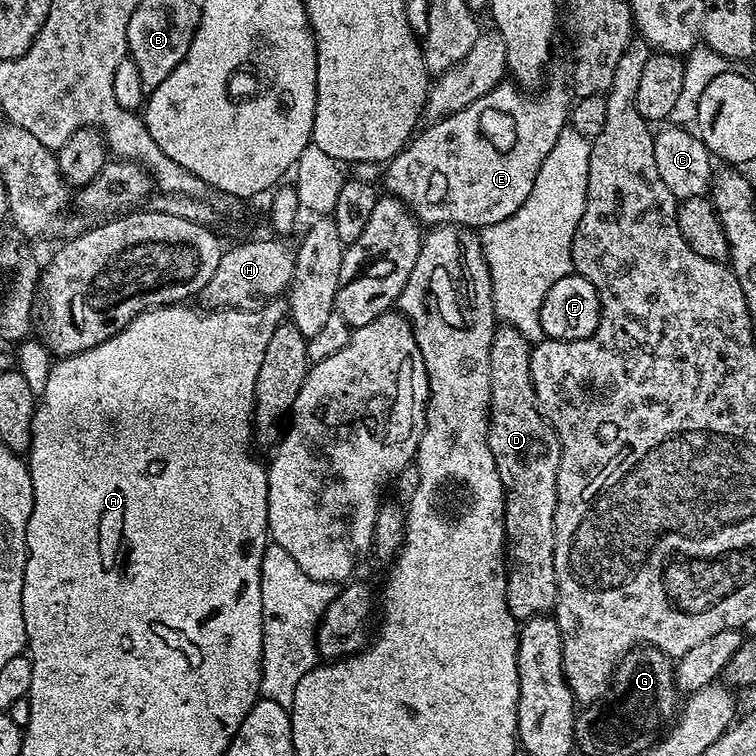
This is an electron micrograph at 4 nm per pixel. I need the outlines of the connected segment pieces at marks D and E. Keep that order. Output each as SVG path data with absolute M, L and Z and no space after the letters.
M497 327L490 346L492 407L488 410L488 445L504 487L504 535L508 585L506 602L518 622L548 614L556 607L554 506L560 439L536 406L530 378L530 341L514 327Z
M515 83L499 84L453 116L429 123L425 132L417 131L387 161L385 168L388 169L384 172L387 195L397 196L424 226L459 224L461 228L479 230L510 218L510 214L514 214L514 210L518 210L526 198L530 198L534 178L538 178L538 170L542 162L546 162L546 154L554 150L554 142L558 142L558 136L562 134L570 116L569 89L565 85L564 89L560 84L550 84L539 94L532 95L525 94Z

